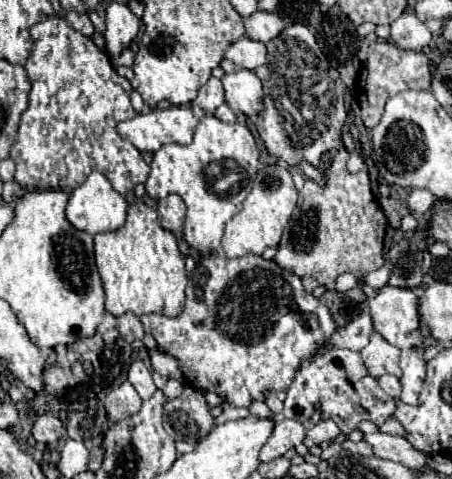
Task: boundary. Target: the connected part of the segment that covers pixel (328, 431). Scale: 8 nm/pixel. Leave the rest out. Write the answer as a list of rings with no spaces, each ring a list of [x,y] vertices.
[[[321,420],[315,428],[311,428],[305,436],[305,444],[311,448],[313,444],[327,444],[339,436],[339,426],[333,420]]]

